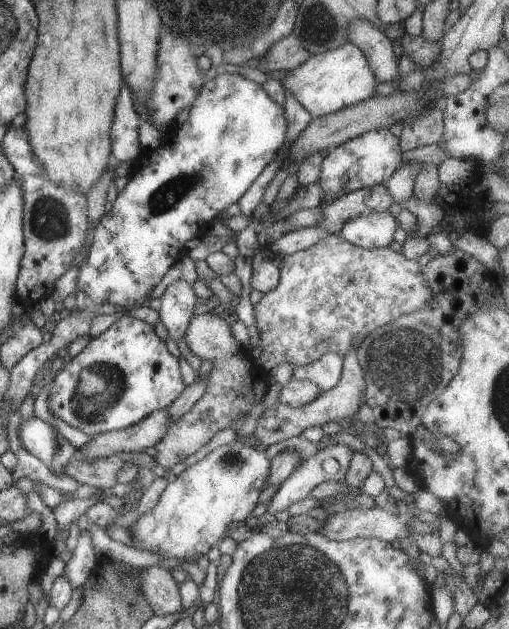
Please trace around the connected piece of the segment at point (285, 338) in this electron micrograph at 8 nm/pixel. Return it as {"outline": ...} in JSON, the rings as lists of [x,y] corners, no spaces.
{"outline":[[[338,234],[326,236],[324,240],[320,238],[308,248],[284,255],[279,271],[278,284],[263,293],[259,302],[252,306],[258,344],[262,350],[254,359],[265,373],[280,362],[289,362],[293,367],[310,364],[326,352],[343,359],[349,350],[357,350],[375,328],[392,322],[401,314],[420,310],[432,300],[432,290],[428,288],[417,261],[408,260],[389,248],[365,249],[353,245]]]}

